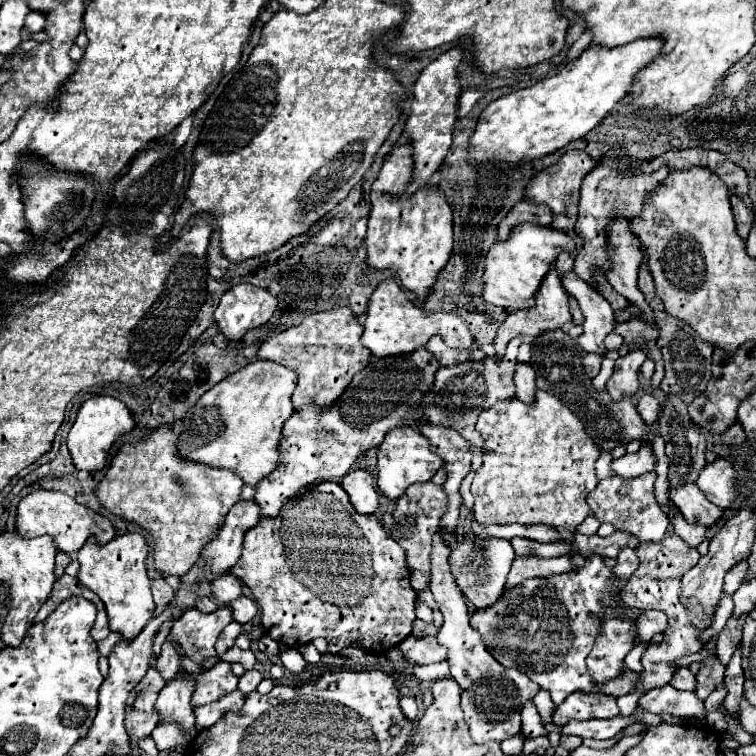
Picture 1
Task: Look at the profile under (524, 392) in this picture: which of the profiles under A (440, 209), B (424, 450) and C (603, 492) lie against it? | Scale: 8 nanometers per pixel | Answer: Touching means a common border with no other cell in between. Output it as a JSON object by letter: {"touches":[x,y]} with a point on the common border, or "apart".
{"A":"apart","B":"apart","C":"apart"}

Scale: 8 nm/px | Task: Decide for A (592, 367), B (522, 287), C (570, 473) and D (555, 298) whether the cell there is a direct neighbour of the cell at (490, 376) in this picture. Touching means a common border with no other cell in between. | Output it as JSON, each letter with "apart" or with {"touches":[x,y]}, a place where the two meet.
{"A":"apart","B":"apart","C":{"touches":[486,409]},"D":{"touches":[520,335]}}

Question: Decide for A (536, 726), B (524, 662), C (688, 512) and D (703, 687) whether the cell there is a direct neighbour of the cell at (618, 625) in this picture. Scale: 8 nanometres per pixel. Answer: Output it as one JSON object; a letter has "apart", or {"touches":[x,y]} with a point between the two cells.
{"A":"apart","B":{"touches":[597,636]},"C":"apart","D":"apart"}

